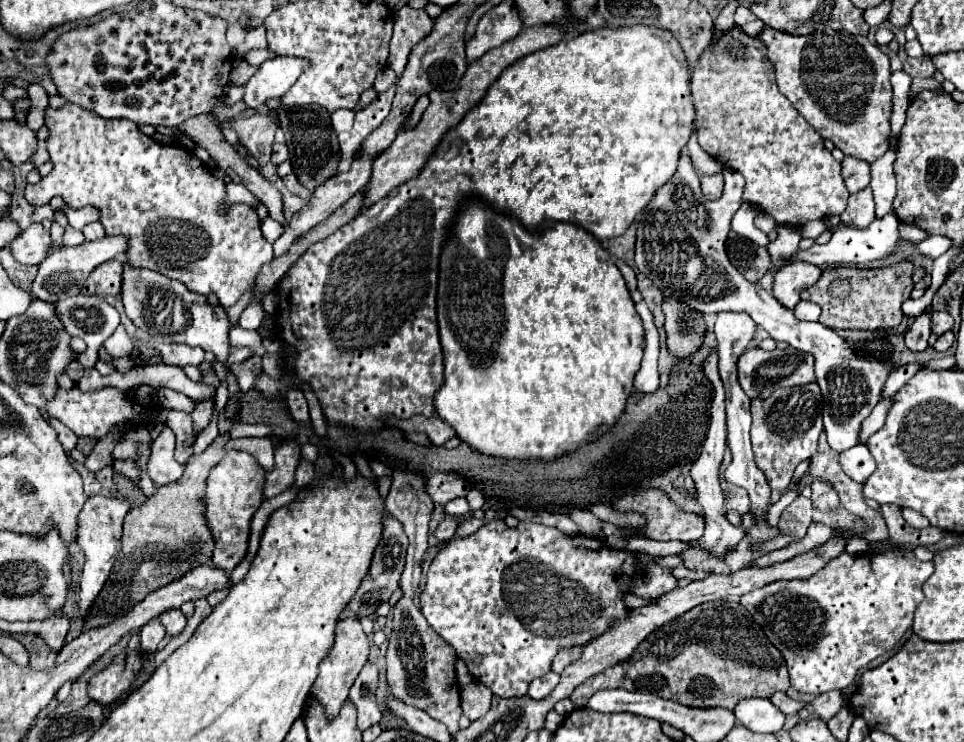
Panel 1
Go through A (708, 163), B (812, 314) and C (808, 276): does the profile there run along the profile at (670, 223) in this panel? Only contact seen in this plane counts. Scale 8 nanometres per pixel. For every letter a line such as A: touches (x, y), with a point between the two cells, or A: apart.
A: touches (692, 162)
B: touches (801, 319)
C: touches (780, 302)

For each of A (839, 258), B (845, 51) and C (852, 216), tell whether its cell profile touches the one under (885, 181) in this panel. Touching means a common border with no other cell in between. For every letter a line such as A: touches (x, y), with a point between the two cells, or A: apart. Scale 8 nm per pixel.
A: touches (884, 214)
B: touches (881, 155)
C: touches (873, 200)

